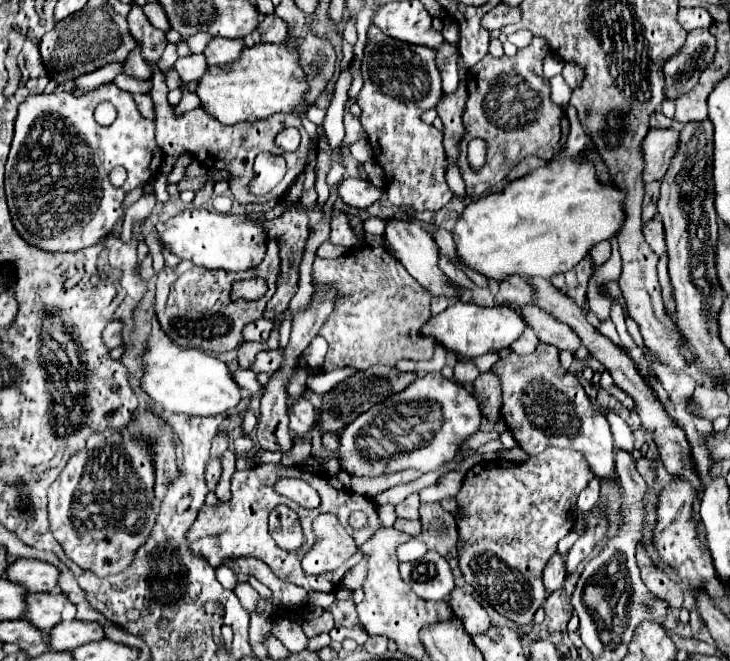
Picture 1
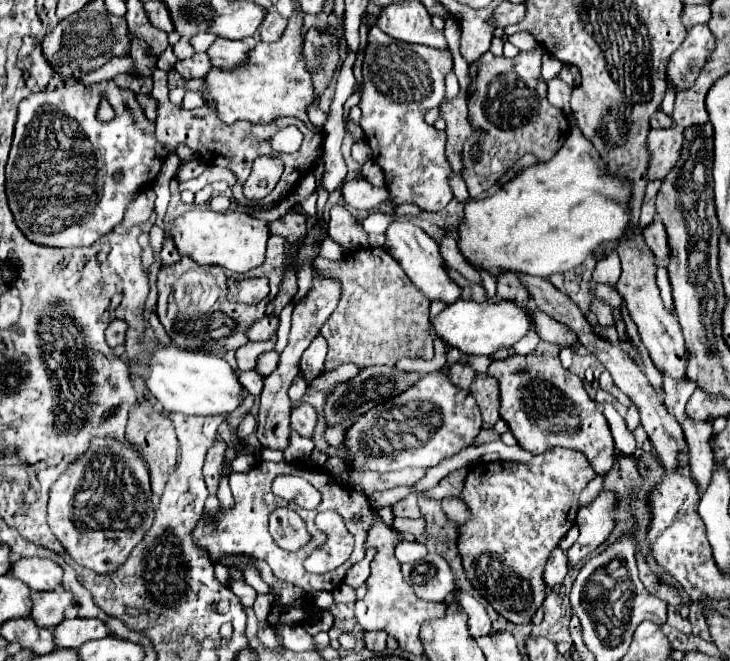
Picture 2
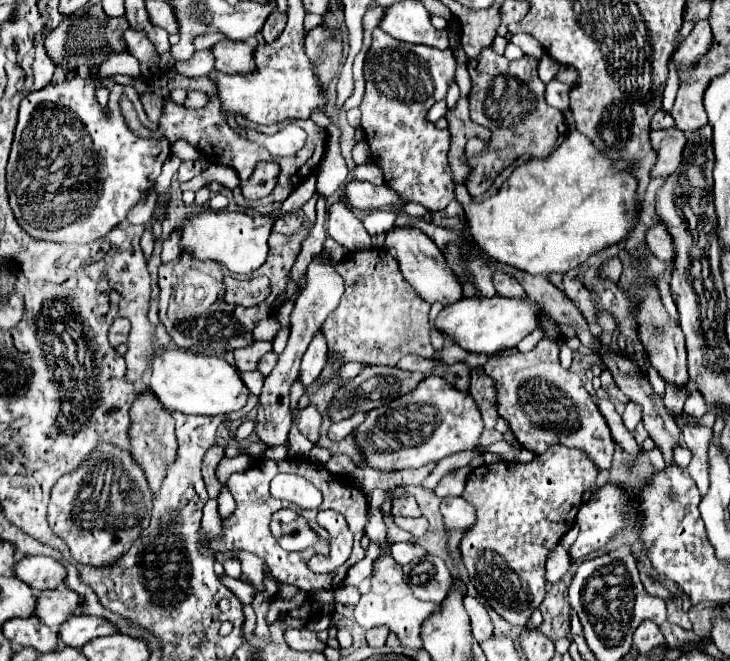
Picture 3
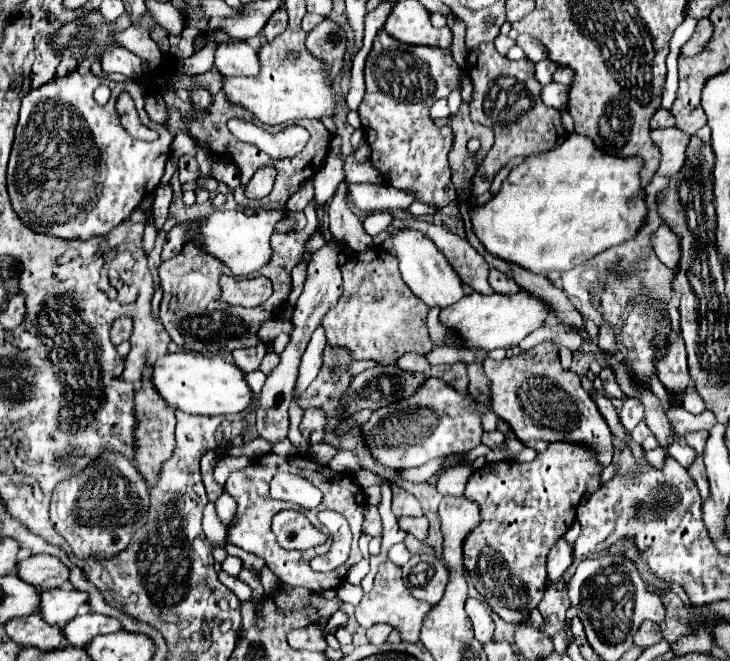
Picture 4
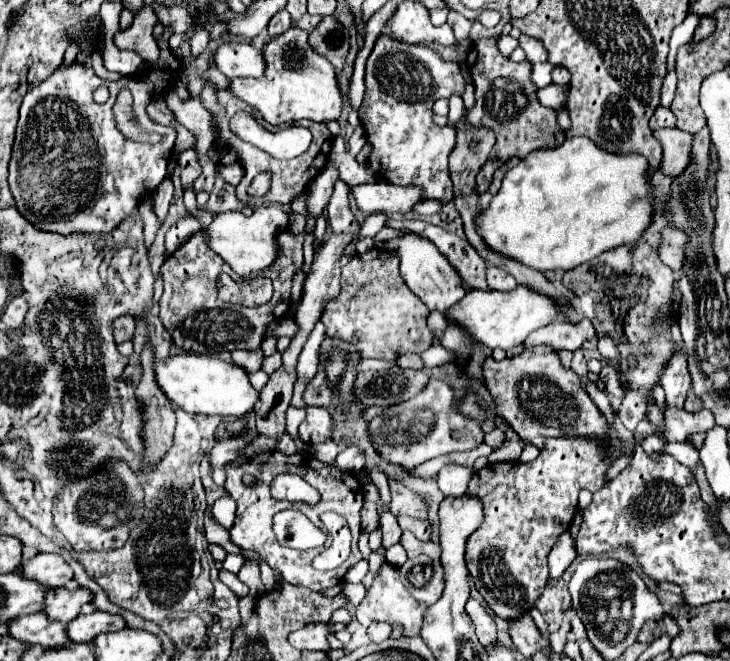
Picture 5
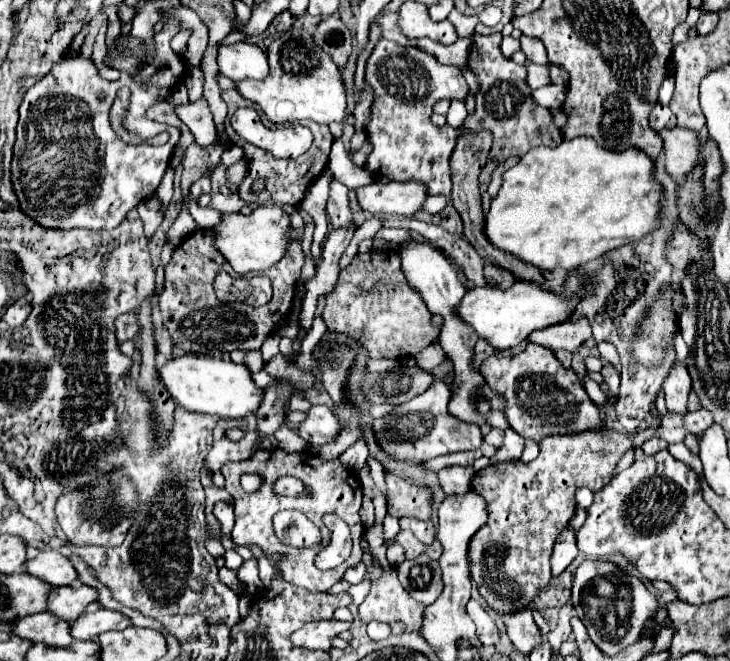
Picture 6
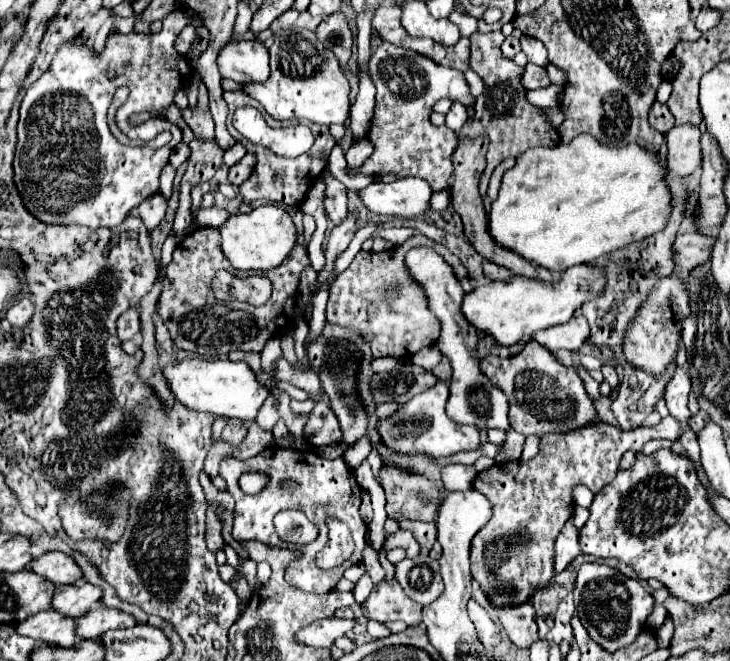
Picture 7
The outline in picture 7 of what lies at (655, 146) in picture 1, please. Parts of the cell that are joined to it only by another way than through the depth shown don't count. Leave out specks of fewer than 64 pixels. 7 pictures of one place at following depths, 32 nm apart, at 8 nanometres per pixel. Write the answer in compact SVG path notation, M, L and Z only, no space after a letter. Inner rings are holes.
M674 126L664 132L668 146L668 174L684 178L692 174L702 162L700 130L692 126Z

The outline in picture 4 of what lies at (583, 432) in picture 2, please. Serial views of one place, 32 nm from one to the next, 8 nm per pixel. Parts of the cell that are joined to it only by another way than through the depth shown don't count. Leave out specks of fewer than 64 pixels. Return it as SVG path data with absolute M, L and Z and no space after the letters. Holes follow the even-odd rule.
M546 340L528 352L520 352L504 360L486 358L484 372L492 382L494 412L508 422L524 446L542 452L542 444L548 446L556 440L580 444L592 450L602 466L610 466L614 454L610 428L590 394L582 388L580 376L560 366L558 346L554 342Z

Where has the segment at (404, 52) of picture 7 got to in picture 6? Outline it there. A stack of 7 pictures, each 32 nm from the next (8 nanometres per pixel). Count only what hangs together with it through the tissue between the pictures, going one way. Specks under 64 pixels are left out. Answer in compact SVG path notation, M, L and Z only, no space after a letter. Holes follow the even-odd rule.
M380 38L366 64L366 82L374 90L366 134L374 146L366 168L394 182L418 180L426 184L428 194L450 196L450 154L456 146L458 130L432 126L432 106L440 98L465 102L468 84L460 68L438 62L426 50L402 46Z

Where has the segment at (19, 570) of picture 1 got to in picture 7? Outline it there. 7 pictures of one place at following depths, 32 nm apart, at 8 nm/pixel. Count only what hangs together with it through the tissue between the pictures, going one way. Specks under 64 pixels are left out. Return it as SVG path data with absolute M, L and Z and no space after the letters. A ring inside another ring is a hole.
M44 552L34 558L30 570L52 584L76 584L82 582L82 572L76 562L62 552Z

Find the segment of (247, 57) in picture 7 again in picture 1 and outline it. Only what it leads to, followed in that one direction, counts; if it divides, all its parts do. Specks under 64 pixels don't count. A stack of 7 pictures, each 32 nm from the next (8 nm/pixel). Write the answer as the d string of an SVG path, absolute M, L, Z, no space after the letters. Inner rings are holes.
M212 38L204 48L204 56L208 64L228 64L240 56L244 50L242 40L228 40L228 38Z

